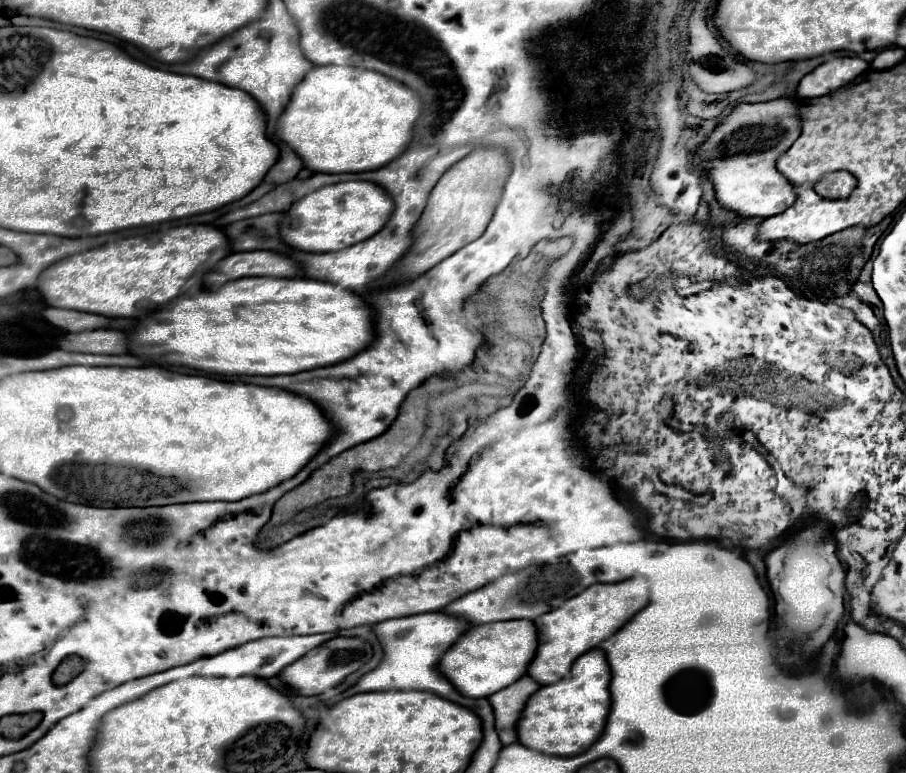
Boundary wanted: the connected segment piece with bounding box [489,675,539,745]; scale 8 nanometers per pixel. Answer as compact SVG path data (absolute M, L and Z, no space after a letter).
M529 675L521 677L517 683L497 691L489 697L489 703L495 709L495 729L503 745L517 741L517 719L525 709L525 703L533 691L539 689L539 683L533 681Z

